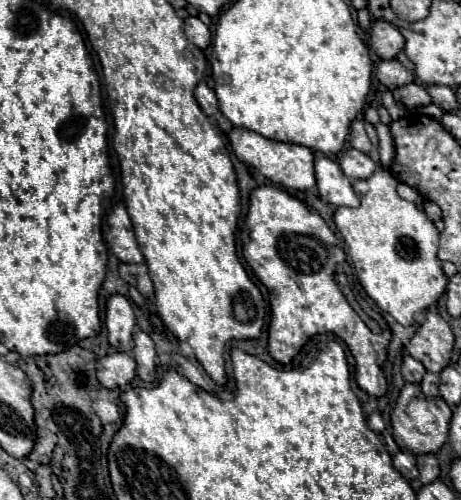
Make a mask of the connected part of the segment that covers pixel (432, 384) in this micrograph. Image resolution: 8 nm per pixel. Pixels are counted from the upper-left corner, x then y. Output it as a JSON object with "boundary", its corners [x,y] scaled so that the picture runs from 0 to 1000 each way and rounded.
{"boundary":[[[924,744],[920,760],[911,764],[915,784],[920,784],[924,792],[937,792],[937,796],[950,792],[950,768],[954,768],[954,756],[950,756],[950,748],[937,748],[937,744]]]}

